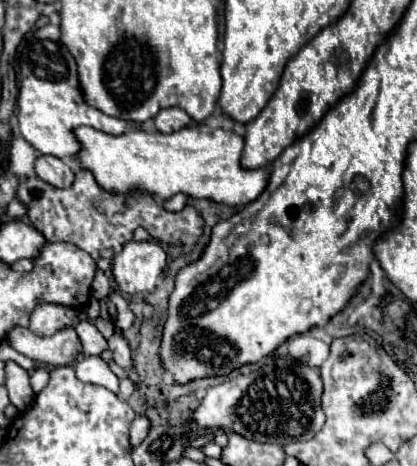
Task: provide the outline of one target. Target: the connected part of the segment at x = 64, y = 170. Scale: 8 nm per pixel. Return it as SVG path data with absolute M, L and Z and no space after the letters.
M40 154L34 162L34 170L36 174L46 180L48 184L56 186L56 188L70 188L74 182L74 172L72 168L68 168L60 158L56 156L44 156Z

